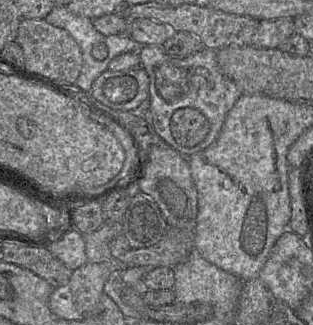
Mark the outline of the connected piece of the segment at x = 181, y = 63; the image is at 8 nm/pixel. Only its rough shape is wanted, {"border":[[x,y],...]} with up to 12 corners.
{"border":[[202,47],[137,51],[150,123],[184,157],[218,137],[241,96]]}

